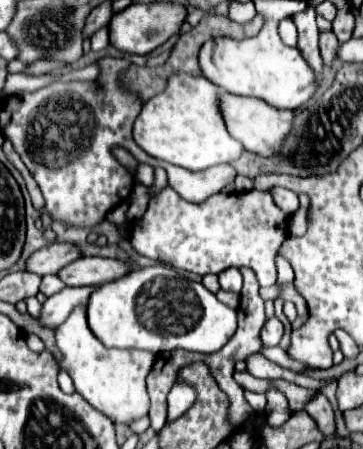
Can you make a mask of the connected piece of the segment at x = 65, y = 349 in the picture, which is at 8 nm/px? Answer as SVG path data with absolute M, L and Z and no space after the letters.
M84 306L72 310L68 320L54 330L54 338L56 348L62 354L58 368L70 374L76 392L82 394L94 408L104 412L116 424L128 424L148 414L150 400L146 394L146 376L154 364L152 352L106 348L88 328Z

